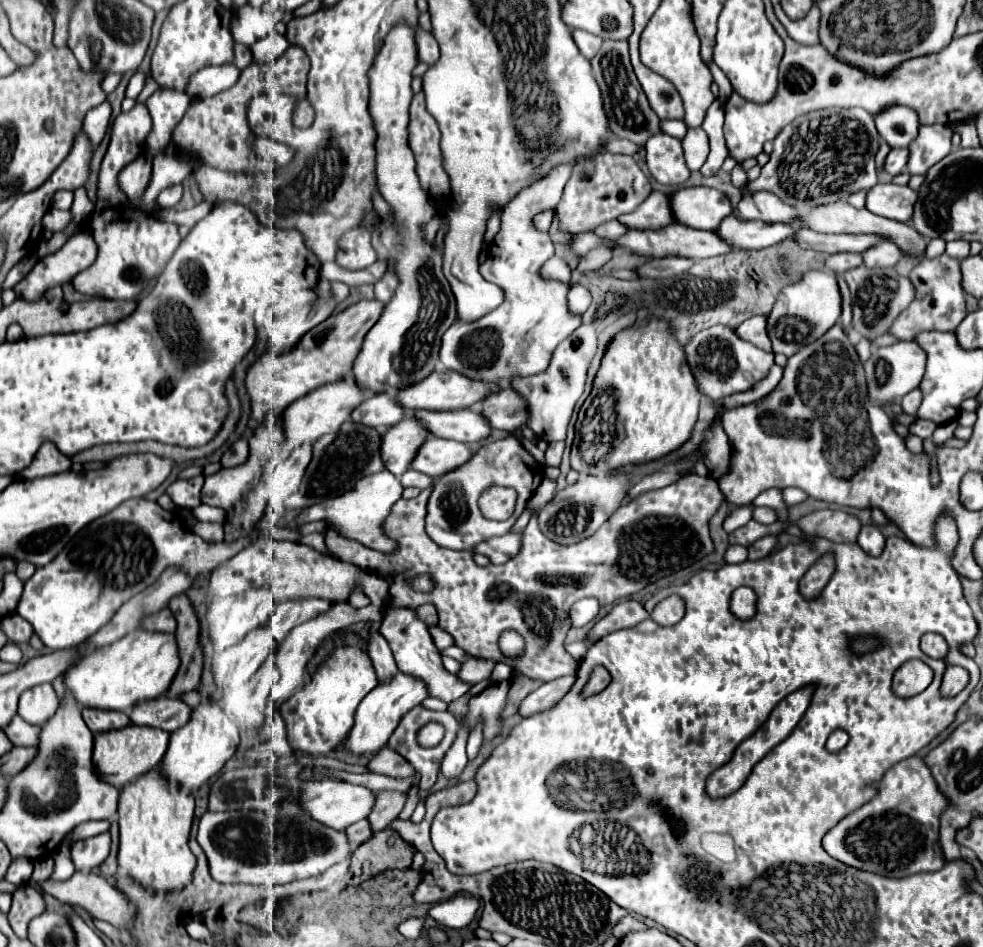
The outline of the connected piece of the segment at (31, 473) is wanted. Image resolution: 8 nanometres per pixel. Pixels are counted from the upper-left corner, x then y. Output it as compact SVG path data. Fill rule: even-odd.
M46 440L40 450L36 452L32 464L22 472L22 478L32 480L32 478L42 478L50 474L60 474L70 470L72 462L68 456L64 456L50 440Z

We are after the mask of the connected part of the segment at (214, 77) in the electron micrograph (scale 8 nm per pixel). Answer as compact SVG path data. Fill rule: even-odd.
M232 64L200 68L190 76L188 86L186 86L186 94L192 100L212 98L212 96L224 92L226 88L232 88L232 84L236 84L238 76L240 76L240 70Z

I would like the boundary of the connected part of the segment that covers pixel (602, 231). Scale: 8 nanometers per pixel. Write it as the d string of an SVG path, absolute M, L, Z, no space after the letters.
M612 220L612 222L606 222L606 224L602 224L600 228L596 228L596 232L598 232L598 236L604 236L604 238L620 238L624 232L628 232L630 228L626 226L626 224L622 224L622 222L618 222L618 220Z

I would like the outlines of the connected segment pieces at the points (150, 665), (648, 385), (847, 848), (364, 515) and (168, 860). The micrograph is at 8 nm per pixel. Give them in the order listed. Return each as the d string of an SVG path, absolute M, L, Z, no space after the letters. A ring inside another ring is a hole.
M136 630L80 660L78 666L66 672L64 686L84 708L130 712L130 708L134 708L142 700L154 700L162 696L168 690L178 664L180 658L174 634Z
M650 320L642 328L628 328L620 332L612 340L596 374L594 388L580 408L576 420L576 438L570 454L572 470L604 478L622 466L648 464L668 456L692 438L698 418L698 400L700 394L696 390L690 366L684 360L684 350L672 336L668 336L666 322Z
M912 756L888 770L878 786L878 796L828 830L822 846L838 862L886 878L936 872L942 868L938 846L940 816L948 806L950 800L936 788L936 780L932 780L924 758ZM916 856L920 856L920 866L916 866Z
M388 470L372 474L372 476L364 476L362 480L356 482L356 488L352 488L350 492L346 492L346 494L342 494L338 498L332 498L332 500L324 500L324 502L320 502L316 506L310 506L310 508L302 510L300 516L298 516L298 524L328 520L330 526L336 526L344 536L350 536L350 538L362 542L364 546L380 550L380 552L392 552L394 542L384 536L382 522L388 516L394 502L402 498L402 492L404 492L404 486Z
M156 768L140 776L140 780L134 780L122 788L118 814L120 872L136 880L136 884L152 894L172 894L184 890L192 882L192 872L196 868L196 856L188 846L194 816L194 798L168 784L168 780L164 780Z

